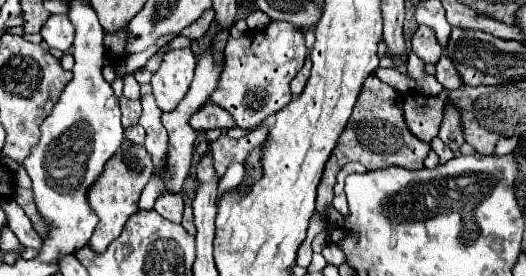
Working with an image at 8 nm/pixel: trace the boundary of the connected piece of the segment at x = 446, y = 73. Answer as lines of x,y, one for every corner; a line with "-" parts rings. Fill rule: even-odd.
442,56
436,64
436,80
444,86
444,88
450,88
450,90
456,90
462,86
462,78
458,74
458,70
454,68
452,60
448,56

